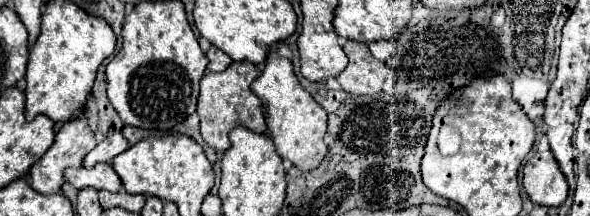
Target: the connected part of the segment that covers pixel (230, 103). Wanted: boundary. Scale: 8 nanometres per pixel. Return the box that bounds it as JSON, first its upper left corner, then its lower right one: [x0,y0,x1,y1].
[198,61,266,151]

